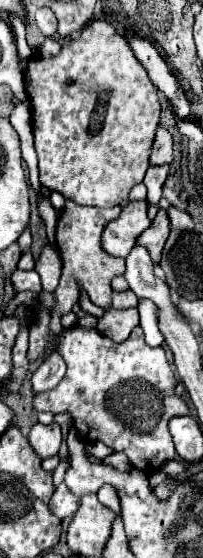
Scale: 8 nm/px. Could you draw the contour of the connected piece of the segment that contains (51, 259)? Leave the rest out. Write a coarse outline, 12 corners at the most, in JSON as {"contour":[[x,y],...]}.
{"contour":[[45,246],[35,270],[42,289],[54,292],[61,277],[57,249]]}

